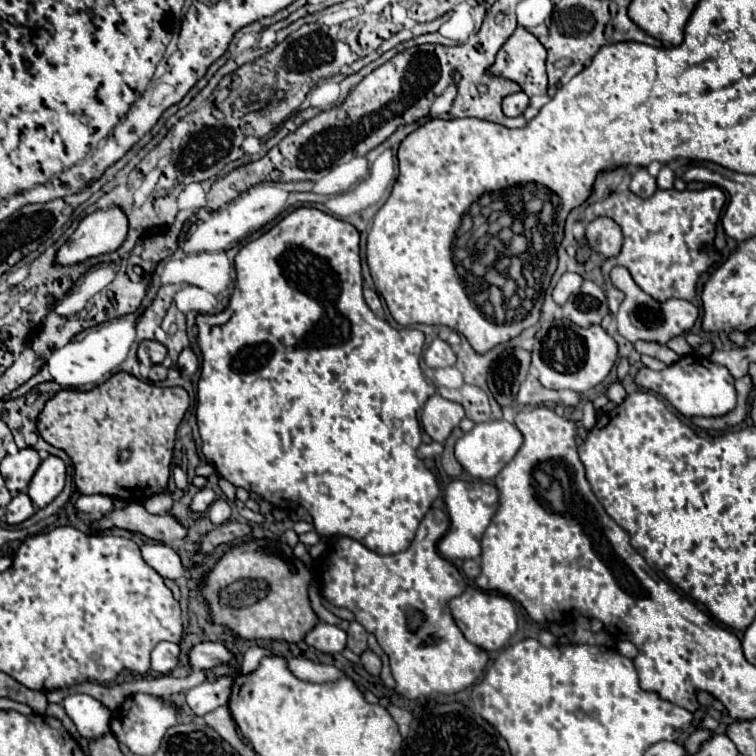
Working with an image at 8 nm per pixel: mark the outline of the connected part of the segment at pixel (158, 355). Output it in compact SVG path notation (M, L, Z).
M143 340L139 342L139 350L137 350L137 358L141 364L145 366L155 366L161 364L167 356L167 348L157 342L157 340Z

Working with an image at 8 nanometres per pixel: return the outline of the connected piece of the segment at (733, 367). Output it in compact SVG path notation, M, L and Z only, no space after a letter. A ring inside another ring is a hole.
M725 348L725 350L715 350L711 352L711 362L725 366L733 378L743 378L747 376L747 366L749 360L745 358L745 350L743 348Z

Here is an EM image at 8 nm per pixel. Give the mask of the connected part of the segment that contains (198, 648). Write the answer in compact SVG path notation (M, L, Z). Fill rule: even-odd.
M199 642L199 644L195 644L189 650L189 664L191 664L191 668L211 670L213 666L223 664L223 662L233 664L237 668L237 674L241 672L239 664L235 662L235 656L219 642Z

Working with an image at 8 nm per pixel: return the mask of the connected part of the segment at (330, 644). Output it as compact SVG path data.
M317 622L313 630L309 630L305 636L305 642L309 646L321 652L329 652L329 654L341 652L345 648L345 640L347 640L347 634L341 628L327 622Z

